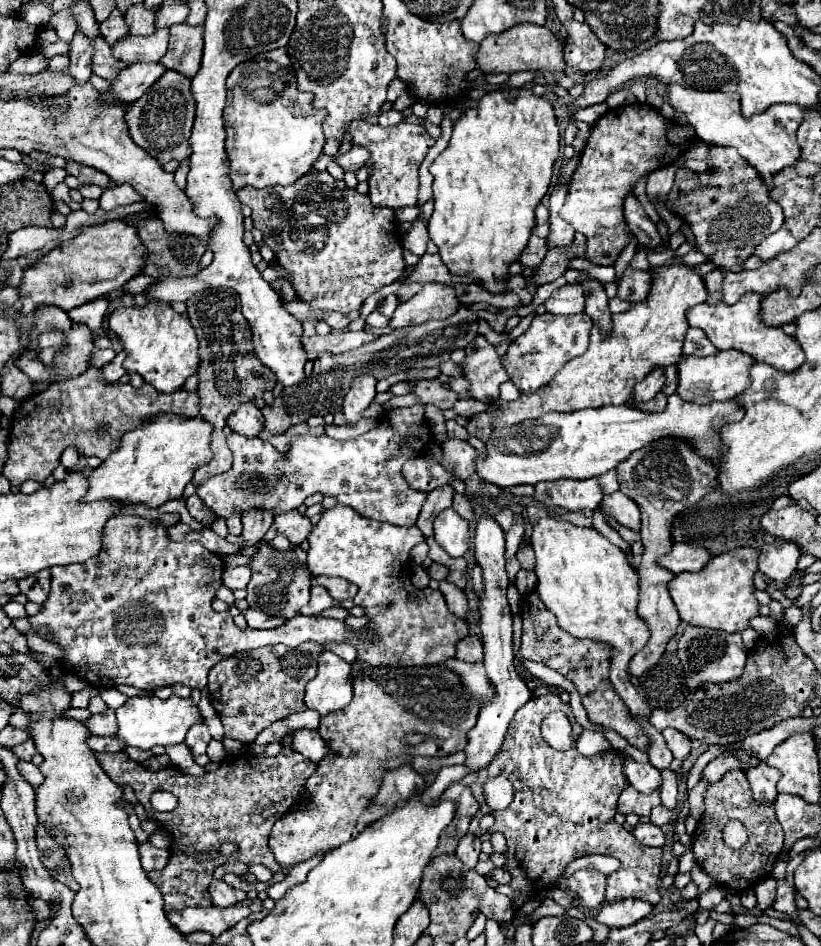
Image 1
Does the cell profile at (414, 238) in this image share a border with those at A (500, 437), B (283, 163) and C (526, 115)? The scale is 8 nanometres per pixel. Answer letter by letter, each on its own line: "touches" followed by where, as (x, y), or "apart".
A: apart
B: apart
C: touches (428, 232)

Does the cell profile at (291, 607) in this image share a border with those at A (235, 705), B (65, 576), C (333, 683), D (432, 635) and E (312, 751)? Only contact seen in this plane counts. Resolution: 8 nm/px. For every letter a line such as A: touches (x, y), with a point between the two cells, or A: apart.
A: apart
B: touches (293, 618)
C: apart
D: touches (308, 570)
E: apart

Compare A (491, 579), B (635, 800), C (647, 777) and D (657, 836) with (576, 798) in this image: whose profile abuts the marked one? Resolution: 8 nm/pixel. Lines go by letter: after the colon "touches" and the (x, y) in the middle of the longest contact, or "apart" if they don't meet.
A: touches (506, 732)
B: touches (619, 797)
C: touches (623, 771)
D: touches (644, 844)

